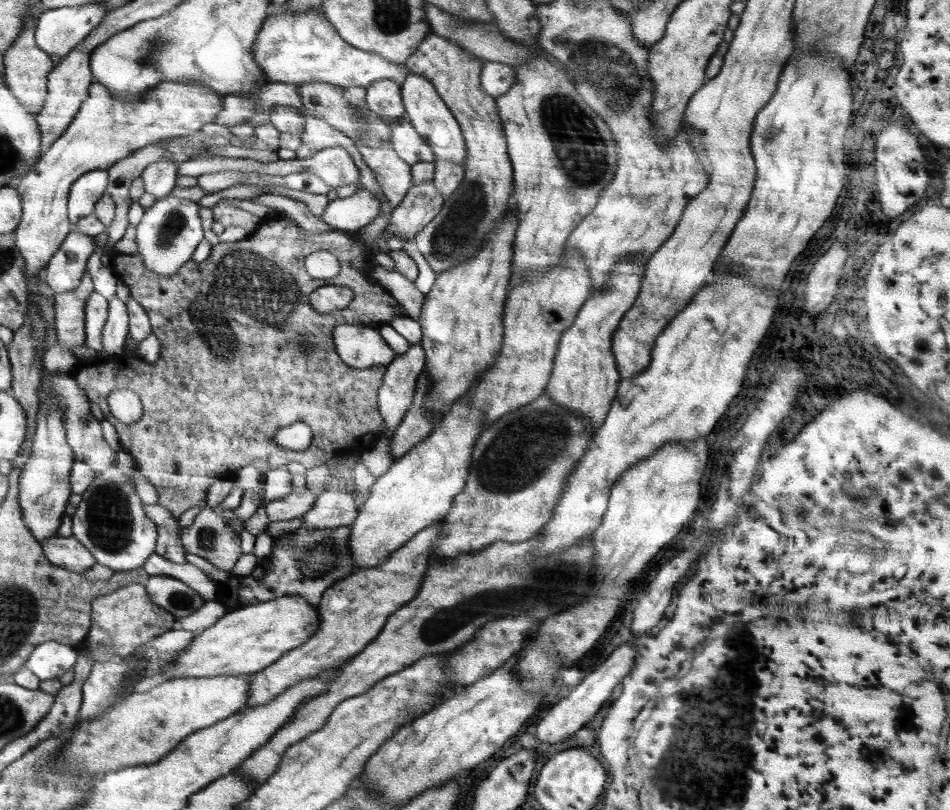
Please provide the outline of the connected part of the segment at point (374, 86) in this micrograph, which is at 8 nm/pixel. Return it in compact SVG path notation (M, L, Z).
M392 79L374 81L365 88L368 108L386 122L394 123L404 119L405 106L401 95L401 85Z

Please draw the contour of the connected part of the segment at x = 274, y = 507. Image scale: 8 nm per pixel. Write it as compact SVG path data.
M302 490L300 493L290 491L284 498L276 500L270 499L268 502L260 501L268 514L270 522L278 520L292 520L300 518L305 512L310 510L318 494L312 494L308 490Z

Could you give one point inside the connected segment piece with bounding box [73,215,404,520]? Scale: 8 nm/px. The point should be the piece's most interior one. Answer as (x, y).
(206, 411)

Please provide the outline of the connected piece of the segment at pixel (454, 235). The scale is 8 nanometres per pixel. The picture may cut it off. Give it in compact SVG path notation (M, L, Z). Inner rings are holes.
M431 32L405 64L410 73L426 77L434 85L463 130L468 148L463 182L445 198L440 212L412 239L438 276L473 256L493 224L502 220L512 201L513 169L495 98L481 87L484 60L456 42Z

